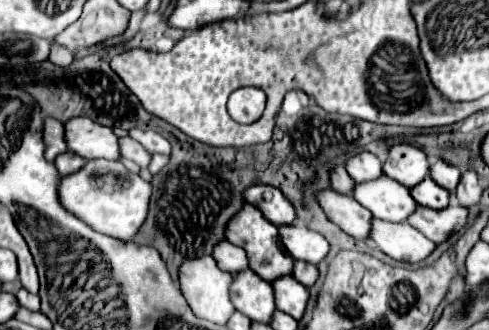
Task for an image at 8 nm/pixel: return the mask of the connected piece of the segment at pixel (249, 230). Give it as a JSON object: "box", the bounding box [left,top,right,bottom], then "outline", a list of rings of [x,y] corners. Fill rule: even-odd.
{"box":[226,203,292,281],"outline":[[[246,203],[230,219],[230,225],[226,225],[226,241],[242,247],[246,251],[250,269],[266,281],[274,281],[280,275],[290,275],[292,273],[292,257],[290,257],[290,253],[286,253],[286,249],[280,243],[278,227],[272,225],[268,219],[264,219],[264,215],[254,205]]]}

